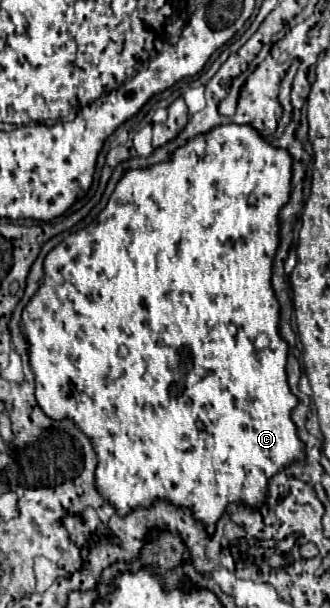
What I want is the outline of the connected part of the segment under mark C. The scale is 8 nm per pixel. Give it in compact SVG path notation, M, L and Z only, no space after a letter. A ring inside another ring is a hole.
M218 125L210 133L190 139L172 155L168 163L126 171L100 217L86 229L68 235L48 253L44 261L44 281L22 313L24 335L30 343L30 365L36 375L36 399L48 417L68 417L92 439L98 455L98 491L116 507L120 515L128 515L138 505L152 507L152 503L162 497L174 505L190 507L194 517L202 521L212 535L214 525L228 503L246 501L252 509L258 509L262 503L262 493L266 493L268 477L284 469L288 463L304 459L304 443L298 439L296 425L290 419L290 411L298 405L298 399L290 393L286 381L288 345L278 335L280 305L270 285L272 261L280 243L278 213L290 197L290 177L292 157L288 151L272 147L250 125ZM258 333L266 333L270 339L270 345L262 351L258 351L252 343ZM198 421L204 427L198 429Z

